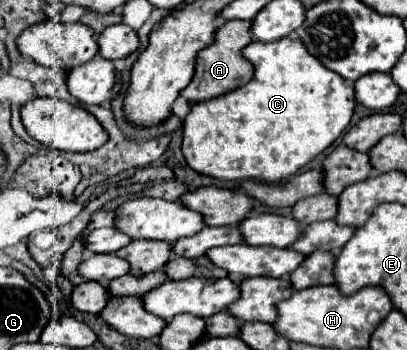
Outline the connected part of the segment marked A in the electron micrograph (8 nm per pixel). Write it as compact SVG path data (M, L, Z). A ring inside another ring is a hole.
M225 21L221 27L217 27L213 35L213 43L209 47L203 47L197 53L197 65L195 65L195 75L191 83L181 91L181 95L189 103L197 101L209 101L215 97L221 97L229 91L235 91L237 87L243 87L245 83L251 81L253 67L249 61L243 59L241 49L251 43L251 33L249 33L251 23L249 21Z

